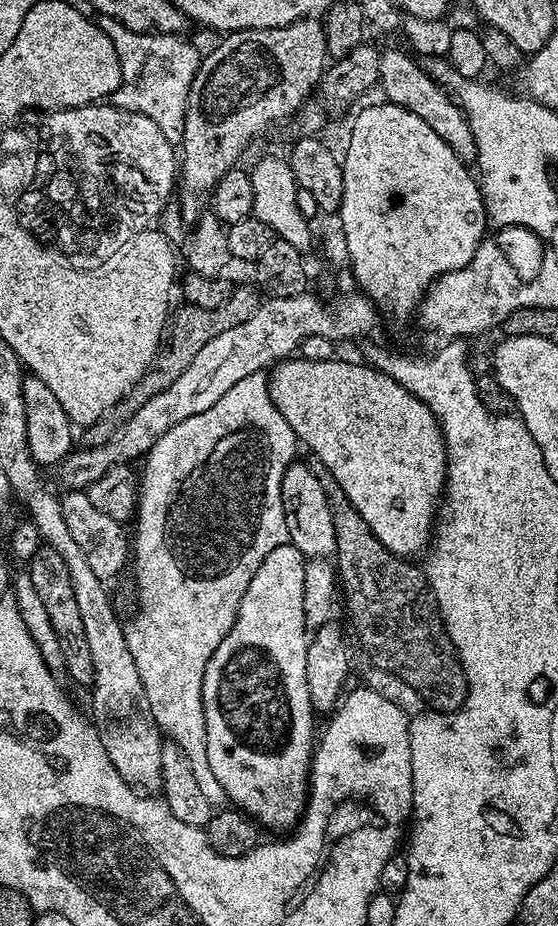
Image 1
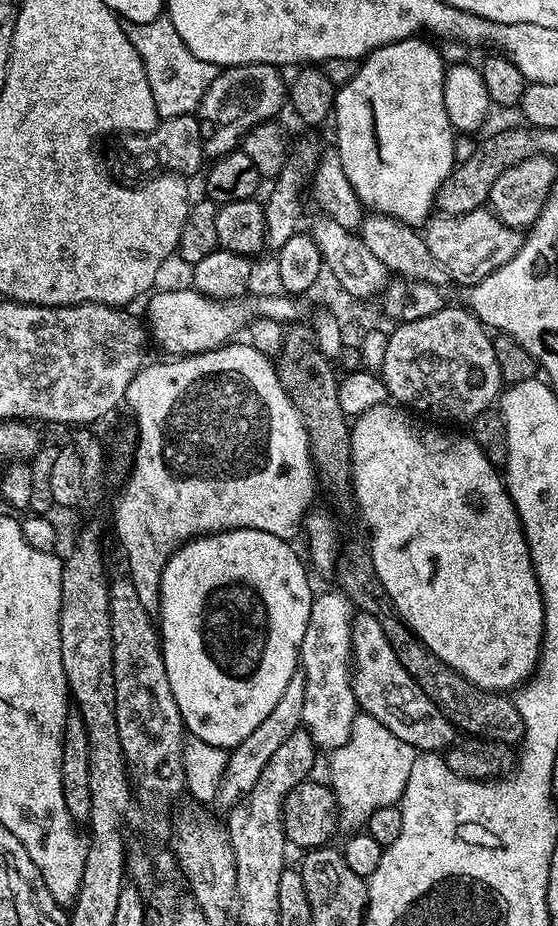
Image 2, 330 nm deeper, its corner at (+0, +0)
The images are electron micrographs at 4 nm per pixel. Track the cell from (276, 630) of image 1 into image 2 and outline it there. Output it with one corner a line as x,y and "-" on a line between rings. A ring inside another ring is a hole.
253,528
210,532
207,536
194,536
190,540
183,541
180,547
168,557
166,566
162,570
158,631
160,651
164,654
166,678
170,678
170,690
174,690
174,702
178,702
178,710
184,719
185,729
191,735
202,738
202,742
210,742
210,746
218,746
225,750
238,747
269,716
270,710
274,710
278,698
282,698
283,692
286,691
290,678
298,671
302,634
306,632
306,622
310,622
310,606
314,599
314,591
312,592
312,584
308,581
309,569
301,553
299,556
291,548
292,546
287,540

